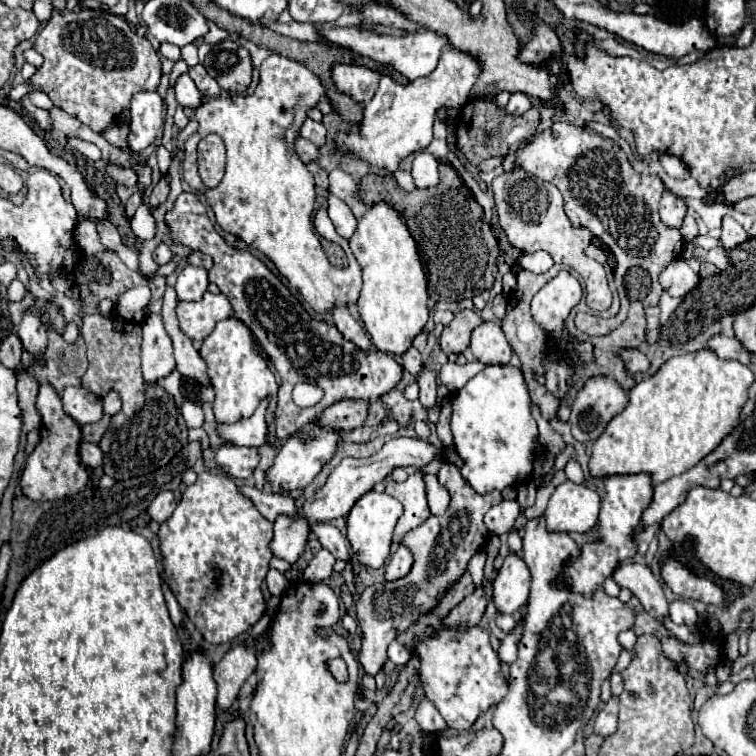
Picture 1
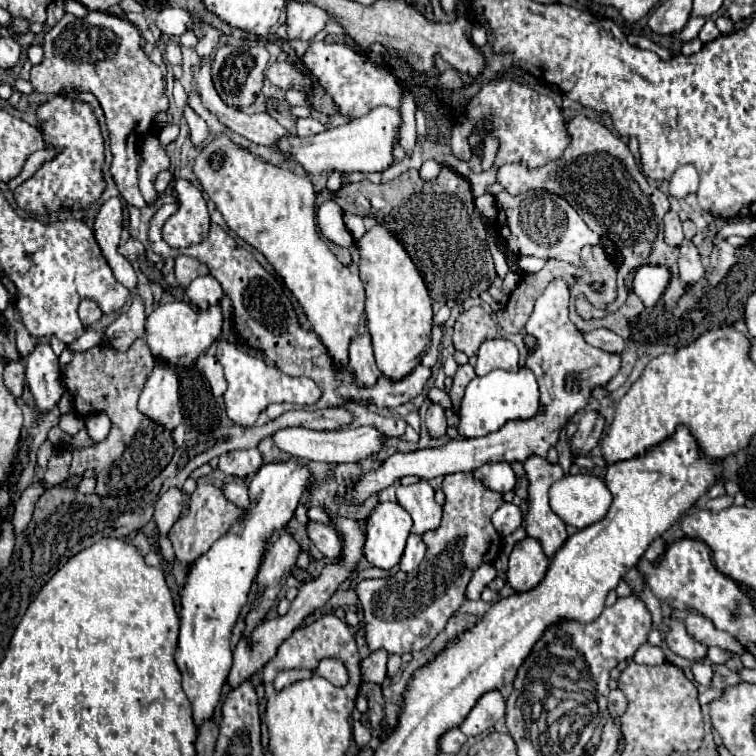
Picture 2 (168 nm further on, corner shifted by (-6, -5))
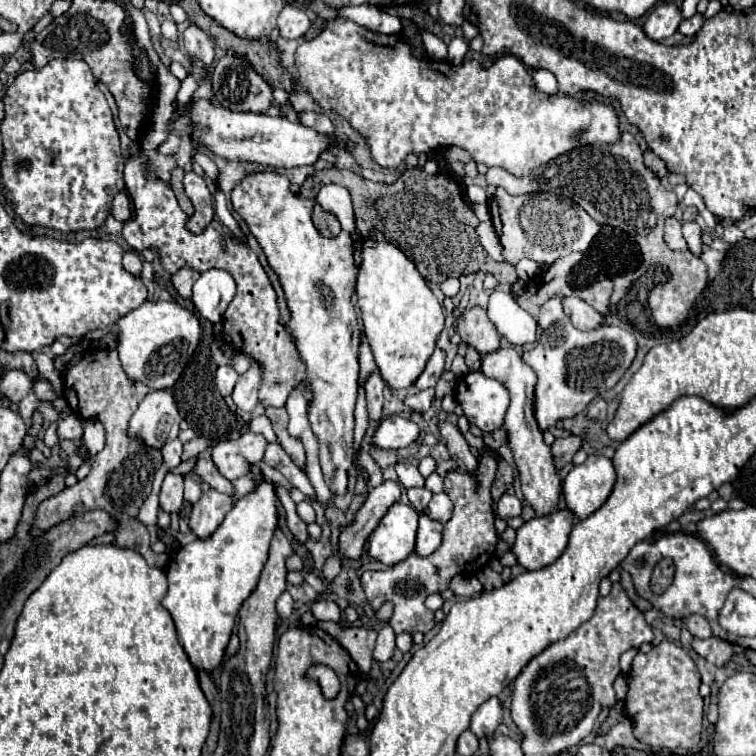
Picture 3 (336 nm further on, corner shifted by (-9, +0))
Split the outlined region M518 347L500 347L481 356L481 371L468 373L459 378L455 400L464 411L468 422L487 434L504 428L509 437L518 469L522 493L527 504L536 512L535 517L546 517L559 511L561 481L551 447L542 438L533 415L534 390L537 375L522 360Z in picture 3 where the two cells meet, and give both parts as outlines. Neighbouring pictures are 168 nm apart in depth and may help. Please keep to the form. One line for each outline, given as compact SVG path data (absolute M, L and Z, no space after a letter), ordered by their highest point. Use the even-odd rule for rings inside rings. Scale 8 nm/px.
M500 347L484 356L481 356L481 373L485 377L497 379L510 392L510 406L505 415L503 428L509 437L509 448L513 451L515 466L518 469L522 493L527 504L536 512L535 517L546 517L559 511L561 481L559 469L556 467L551 447L542 438L533 415L534 390L537 375L532 367L522 360L518 347Z
M481 371L459 378L455 400L468 422L487 434L503 428L510 406L510 392L501 381L485 377Z

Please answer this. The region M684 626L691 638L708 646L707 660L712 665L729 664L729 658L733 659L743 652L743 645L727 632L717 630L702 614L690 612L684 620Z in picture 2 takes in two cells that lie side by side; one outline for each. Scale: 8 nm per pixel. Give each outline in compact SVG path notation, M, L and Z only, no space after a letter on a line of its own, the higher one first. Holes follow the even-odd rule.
M695 611L690 612L684 620L684 626L691 638L694 638L700 644L704 644L704 646L730 650L735 657L743 652L743 645L739 644L727 632L717 630L712 622L702 616L702 614L698 614Z
M708 647L707 660L712 665L729 664L729 658L735 658L734 653L730 650L720 649L720 647Z

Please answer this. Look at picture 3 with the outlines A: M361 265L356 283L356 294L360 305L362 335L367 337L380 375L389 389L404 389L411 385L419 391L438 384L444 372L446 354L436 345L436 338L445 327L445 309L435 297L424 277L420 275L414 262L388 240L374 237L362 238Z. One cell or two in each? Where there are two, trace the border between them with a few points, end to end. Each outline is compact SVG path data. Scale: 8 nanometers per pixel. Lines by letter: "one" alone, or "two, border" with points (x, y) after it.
A: two, border (437, 346), (433, 349), (425, 362), (425, 367), (413, 384)

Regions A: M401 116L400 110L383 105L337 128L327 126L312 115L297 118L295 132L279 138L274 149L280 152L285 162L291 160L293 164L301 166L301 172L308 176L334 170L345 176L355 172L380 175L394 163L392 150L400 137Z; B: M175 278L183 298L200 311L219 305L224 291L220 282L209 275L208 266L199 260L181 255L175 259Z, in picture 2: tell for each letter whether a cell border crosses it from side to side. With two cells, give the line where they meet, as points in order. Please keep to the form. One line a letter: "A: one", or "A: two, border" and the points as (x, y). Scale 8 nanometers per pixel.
A: two, border (327, 126), (318, 133), (306, 136), (301, 136), (295, 132)
B: two, border (208, 273), (199, 275), (181, 290)

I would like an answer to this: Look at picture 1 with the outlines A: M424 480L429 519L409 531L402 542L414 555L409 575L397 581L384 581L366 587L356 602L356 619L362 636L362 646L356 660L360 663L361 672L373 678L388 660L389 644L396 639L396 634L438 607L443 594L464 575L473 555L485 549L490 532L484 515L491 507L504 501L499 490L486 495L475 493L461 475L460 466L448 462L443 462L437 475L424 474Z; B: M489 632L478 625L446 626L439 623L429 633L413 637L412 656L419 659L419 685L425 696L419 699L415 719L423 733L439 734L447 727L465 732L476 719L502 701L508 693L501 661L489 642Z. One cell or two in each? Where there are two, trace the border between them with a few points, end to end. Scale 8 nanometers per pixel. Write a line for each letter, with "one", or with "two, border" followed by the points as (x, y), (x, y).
A: two, border (436, 475), (436, 479), (448, 493), (449, 501), (446, 509), (441, 514), (430, 516)
B: two, border (423, 696), (437, 709), (447, 726)

